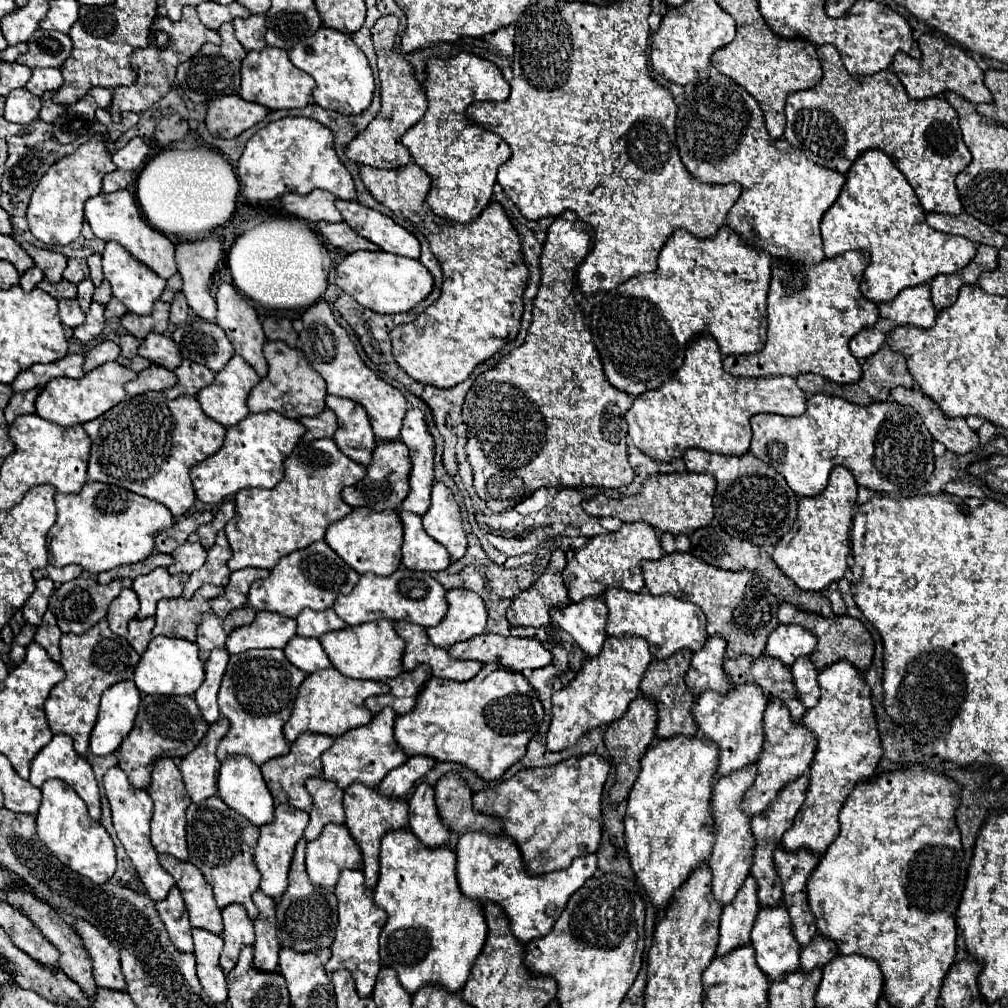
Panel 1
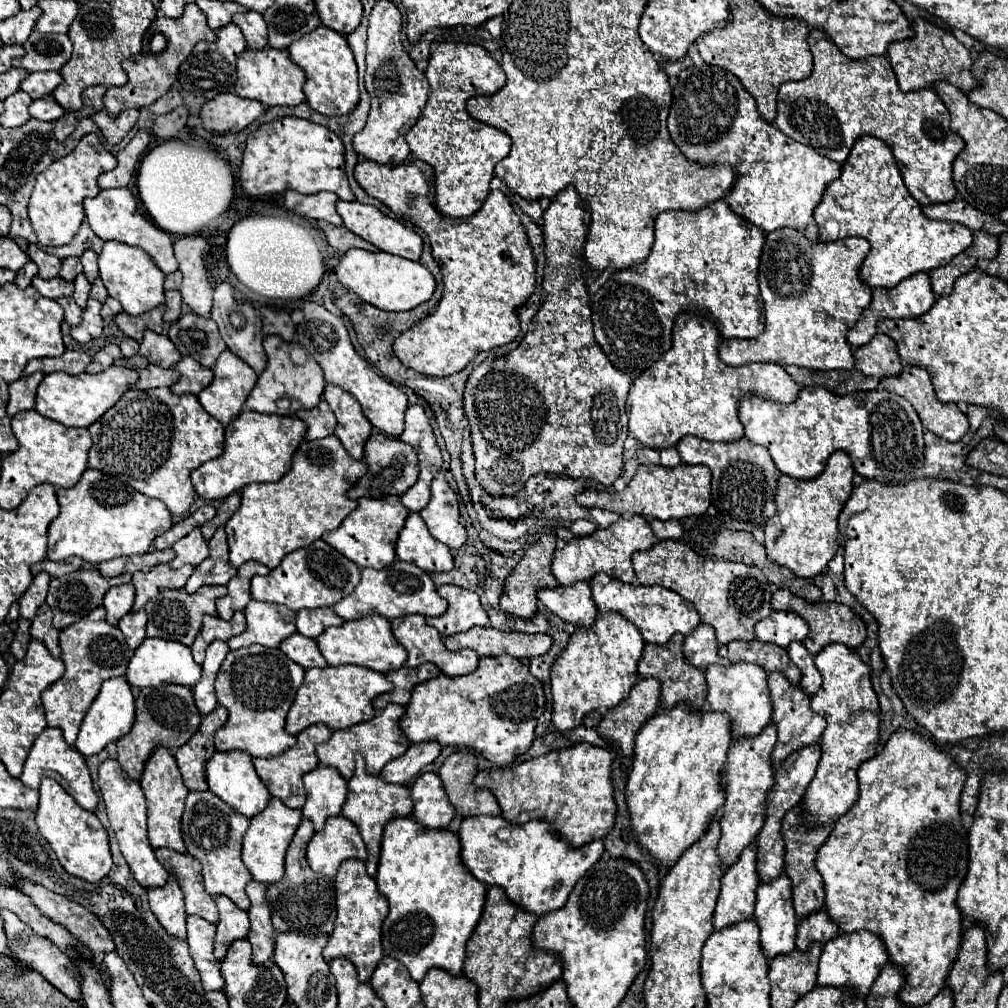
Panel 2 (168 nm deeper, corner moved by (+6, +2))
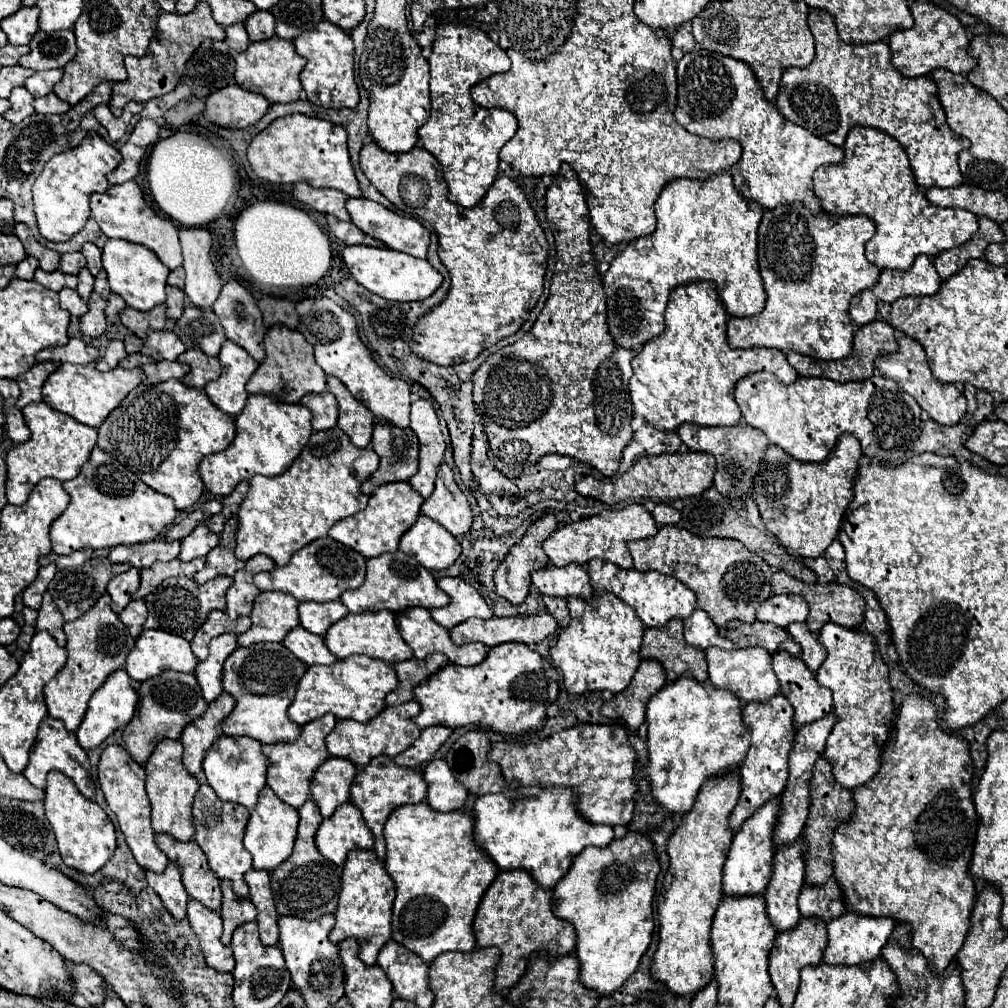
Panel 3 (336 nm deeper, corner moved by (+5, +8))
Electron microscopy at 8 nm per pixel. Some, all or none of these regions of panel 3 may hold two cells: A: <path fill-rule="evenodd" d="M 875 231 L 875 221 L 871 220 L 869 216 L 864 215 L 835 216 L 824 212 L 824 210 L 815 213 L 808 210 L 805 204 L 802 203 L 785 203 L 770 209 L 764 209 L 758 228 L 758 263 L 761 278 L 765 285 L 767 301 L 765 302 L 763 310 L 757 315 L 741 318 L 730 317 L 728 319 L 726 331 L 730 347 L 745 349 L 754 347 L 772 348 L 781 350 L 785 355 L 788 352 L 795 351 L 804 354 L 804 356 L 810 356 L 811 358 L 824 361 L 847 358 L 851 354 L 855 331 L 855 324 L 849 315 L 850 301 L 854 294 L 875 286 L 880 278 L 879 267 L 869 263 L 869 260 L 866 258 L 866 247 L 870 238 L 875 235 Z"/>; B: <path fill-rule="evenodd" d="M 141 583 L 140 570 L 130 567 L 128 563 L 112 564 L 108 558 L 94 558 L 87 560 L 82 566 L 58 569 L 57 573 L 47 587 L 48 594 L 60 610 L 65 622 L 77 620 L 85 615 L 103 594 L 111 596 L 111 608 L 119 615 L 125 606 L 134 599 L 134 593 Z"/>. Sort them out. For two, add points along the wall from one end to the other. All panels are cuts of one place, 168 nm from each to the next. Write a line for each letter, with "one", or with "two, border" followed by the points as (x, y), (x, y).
A: one
B: two, border (129, 566), (116, 574), (106, 584), (106, 592)

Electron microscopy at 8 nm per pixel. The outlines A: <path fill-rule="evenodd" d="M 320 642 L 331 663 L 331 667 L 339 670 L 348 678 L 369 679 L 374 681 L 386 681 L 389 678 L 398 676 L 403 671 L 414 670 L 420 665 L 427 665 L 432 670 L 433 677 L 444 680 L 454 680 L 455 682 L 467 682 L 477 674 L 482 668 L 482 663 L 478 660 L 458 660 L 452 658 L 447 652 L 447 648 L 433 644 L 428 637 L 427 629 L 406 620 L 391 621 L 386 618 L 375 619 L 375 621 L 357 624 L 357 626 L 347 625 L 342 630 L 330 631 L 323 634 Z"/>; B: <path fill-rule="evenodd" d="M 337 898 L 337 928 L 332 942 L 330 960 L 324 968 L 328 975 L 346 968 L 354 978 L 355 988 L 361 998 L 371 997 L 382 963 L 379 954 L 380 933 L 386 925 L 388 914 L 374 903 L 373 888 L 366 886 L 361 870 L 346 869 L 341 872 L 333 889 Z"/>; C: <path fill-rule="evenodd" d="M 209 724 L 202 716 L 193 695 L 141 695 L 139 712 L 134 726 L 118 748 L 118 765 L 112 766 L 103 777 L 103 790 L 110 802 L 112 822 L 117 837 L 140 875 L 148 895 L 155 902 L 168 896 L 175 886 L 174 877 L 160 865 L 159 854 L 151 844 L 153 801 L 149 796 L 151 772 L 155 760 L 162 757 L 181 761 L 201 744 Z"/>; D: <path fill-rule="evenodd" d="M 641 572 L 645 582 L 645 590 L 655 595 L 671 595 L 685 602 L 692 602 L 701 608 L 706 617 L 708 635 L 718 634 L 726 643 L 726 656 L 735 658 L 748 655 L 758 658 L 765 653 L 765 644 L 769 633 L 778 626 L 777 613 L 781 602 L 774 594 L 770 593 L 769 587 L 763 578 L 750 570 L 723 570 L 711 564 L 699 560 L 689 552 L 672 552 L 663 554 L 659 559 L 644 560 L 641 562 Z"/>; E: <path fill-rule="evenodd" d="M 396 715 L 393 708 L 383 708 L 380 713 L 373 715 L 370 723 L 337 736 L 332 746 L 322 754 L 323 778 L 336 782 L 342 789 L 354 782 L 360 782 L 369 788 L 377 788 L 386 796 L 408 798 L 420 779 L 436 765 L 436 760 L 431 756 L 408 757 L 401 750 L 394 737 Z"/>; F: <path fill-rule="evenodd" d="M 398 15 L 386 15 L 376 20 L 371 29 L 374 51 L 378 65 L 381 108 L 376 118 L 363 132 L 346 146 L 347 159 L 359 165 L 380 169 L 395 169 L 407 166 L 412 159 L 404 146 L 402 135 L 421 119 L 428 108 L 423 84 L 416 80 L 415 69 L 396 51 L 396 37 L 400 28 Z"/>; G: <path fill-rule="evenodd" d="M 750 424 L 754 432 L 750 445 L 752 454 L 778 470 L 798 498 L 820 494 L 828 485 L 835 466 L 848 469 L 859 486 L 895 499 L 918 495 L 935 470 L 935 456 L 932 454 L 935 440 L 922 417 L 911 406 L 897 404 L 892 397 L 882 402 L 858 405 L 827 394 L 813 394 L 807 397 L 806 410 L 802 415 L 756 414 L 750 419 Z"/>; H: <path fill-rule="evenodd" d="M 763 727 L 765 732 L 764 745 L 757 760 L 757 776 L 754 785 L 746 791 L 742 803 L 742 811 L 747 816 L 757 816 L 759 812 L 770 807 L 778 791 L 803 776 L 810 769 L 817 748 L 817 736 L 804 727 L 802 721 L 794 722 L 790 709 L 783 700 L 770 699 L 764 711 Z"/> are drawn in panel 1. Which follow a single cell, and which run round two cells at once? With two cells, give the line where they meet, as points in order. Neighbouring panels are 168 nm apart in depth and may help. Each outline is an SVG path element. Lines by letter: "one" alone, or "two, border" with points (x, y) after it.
A: two, border (393, 621), (394, 630), (404, 644), (401, 663), (405, 670)
B: one
C: two, border (116, 765), (125, 773), (127, 779), (133, 785), (147, 790)
D: one
E: two, border (408, 757), (406, 761), (394, 767), (377, 784), (377, 787)
F: one
G: one
H: one

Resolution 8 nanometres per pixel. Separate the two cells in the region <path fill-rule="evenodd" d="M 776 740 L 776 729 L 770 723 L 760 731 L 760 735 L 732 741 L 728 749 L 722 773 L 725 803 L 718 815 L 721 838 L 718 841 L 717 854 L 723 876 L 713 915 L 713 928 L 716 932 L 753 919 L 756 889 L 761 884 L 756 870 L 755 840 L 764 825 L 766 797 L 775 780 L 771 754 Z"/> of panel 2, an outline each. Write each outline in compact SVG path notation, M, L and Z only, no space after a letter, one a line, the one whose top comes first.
M770 723L768 727L760 731L760 735L755 738L740 738L739 741L732 741L728 749L727 761L722 773L725 803L724 807L719 809L718 815L721 838L718 841L717 854L722 873L738 862L739 854L747 846L755 843L757 834L764 825L766 797L775 780L771 754L776 740L776 729Z
M750 844L731 869L723 873L713 915L716 932L753 919L756 889L761 884L756 870L756 844Z

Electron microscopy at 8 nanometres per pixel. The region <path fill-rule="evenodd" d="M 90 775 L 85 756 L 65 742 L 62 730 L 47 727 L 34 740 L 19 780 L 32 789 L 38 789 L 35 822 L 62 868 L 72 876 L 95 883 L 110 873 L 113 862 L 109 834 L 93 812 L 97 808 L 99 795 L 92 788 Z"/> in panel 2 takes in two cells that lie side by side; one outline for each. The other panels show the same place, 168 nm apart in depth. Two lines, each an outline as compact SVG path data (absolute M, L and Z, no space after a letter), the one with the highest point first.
M47 727L34 740L19 780L32 789L39 789L43 778L51 778L58 782L84 810L92 812L97 808L99 795L97 795L95 788L92 788L93 782L90 780L90 775L85 756L80 754L75 747L65 742L62 730L60 728Z
M43 778L38 793L39 803L35 810L35 822L62 868L68 874L88 883L95 883L106 877L113 866L112 854L109 847L109 834L98 820L98 816L93 811L84 810L58 782L51 778Z

